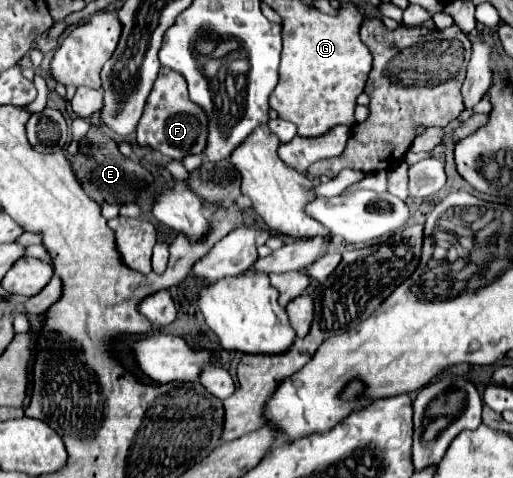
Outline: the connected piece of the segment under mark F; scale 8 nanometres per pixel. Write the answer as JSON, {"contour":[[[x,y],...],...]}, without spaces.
{"contour":[[[160,68],[160,74],[148,96],[148,104],[144,108],[144,116],[140,118],[136,134],[138,144],[150,146],[168,158],[182,160],[188,154],[204,152],[208,136],[208,120],[204,116],[204,110],[194,102],[190,102],[184,76],[180,76],[170,68]]]}

